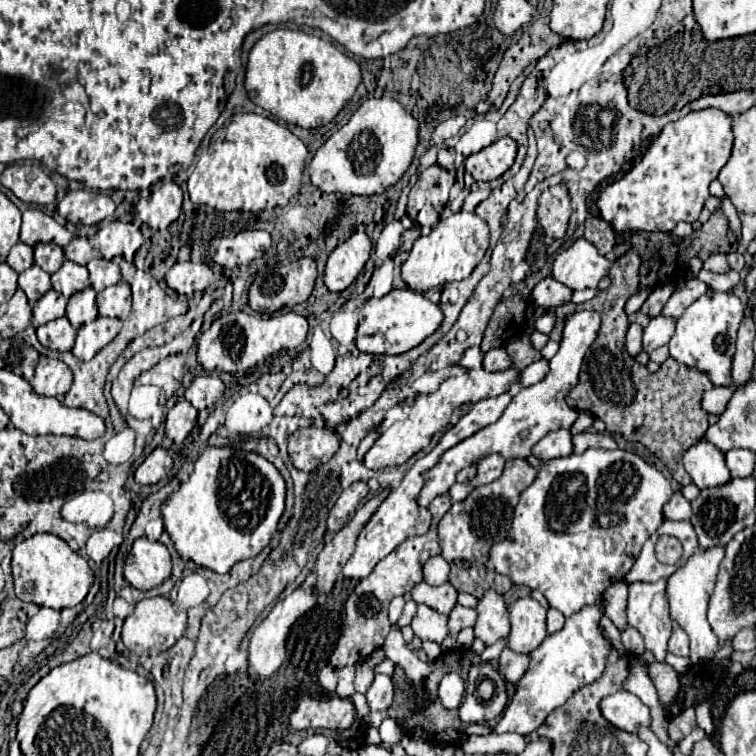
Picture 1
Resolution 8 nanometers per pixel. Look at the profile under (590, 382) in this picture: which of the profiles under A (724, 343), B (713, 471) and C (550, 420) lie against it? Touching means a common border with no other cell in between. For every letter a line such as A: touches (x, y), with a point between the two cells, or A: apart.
A: touches (693, 367)
B: touches (683, 463)
C: touches (583, 362)

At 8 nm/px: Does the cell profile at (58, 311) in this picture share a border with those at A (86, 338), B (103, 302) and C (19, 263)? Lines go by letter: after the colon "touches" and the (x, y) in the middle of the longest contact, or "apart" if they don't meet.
A: apart
B: apart
C: apart

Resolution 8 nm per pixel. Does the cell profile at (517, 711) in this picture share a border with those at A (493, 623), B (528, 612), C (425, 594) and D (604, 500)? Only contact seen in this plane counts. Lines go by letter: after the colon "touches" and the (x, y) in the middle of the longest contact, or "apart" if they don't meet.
A: apart
B: touches (538, 645)
C: apart
D: touches (583, 608)

